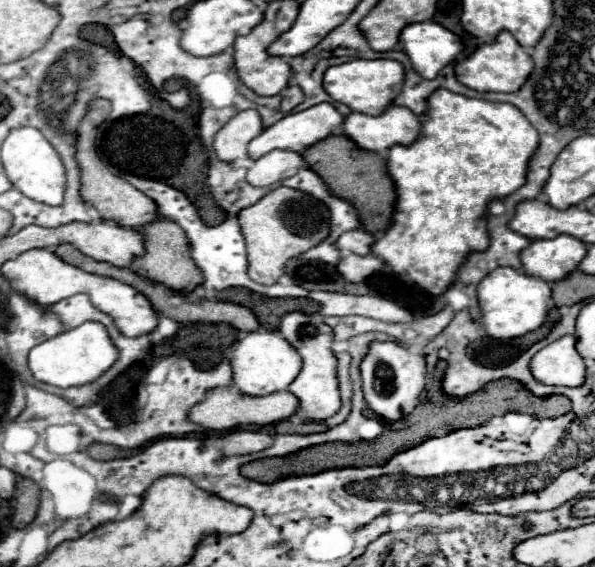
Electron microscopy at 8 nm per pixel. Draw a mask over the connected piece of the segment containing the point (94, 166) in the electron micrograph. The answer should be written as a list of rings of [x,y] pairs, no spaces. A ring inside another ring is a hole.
[[[103,98],[91,100],[83,120],[79,122],[79,126],[75,130],[75,134],[77,134],[75,150],[77,150],[77,162],[79,162],[79,168],[81,168],[81,198],[85,202],[89,202],[91,206],[95,206],[103,220],[115,222],[115,224],[119,224],[123,228],[139,228],[139,226],[143,226],[143,222],[153,222],[153,220],[159,218],[155,202],[151,198],[147,198],[143,192],[135,190],[121,176],[111,174],[111,170],[105,168],[105,164],[99,160],[99,156],[95,152],[97,126],[107,118],[109,110],[111,110],[109,100],[103,100]]]

